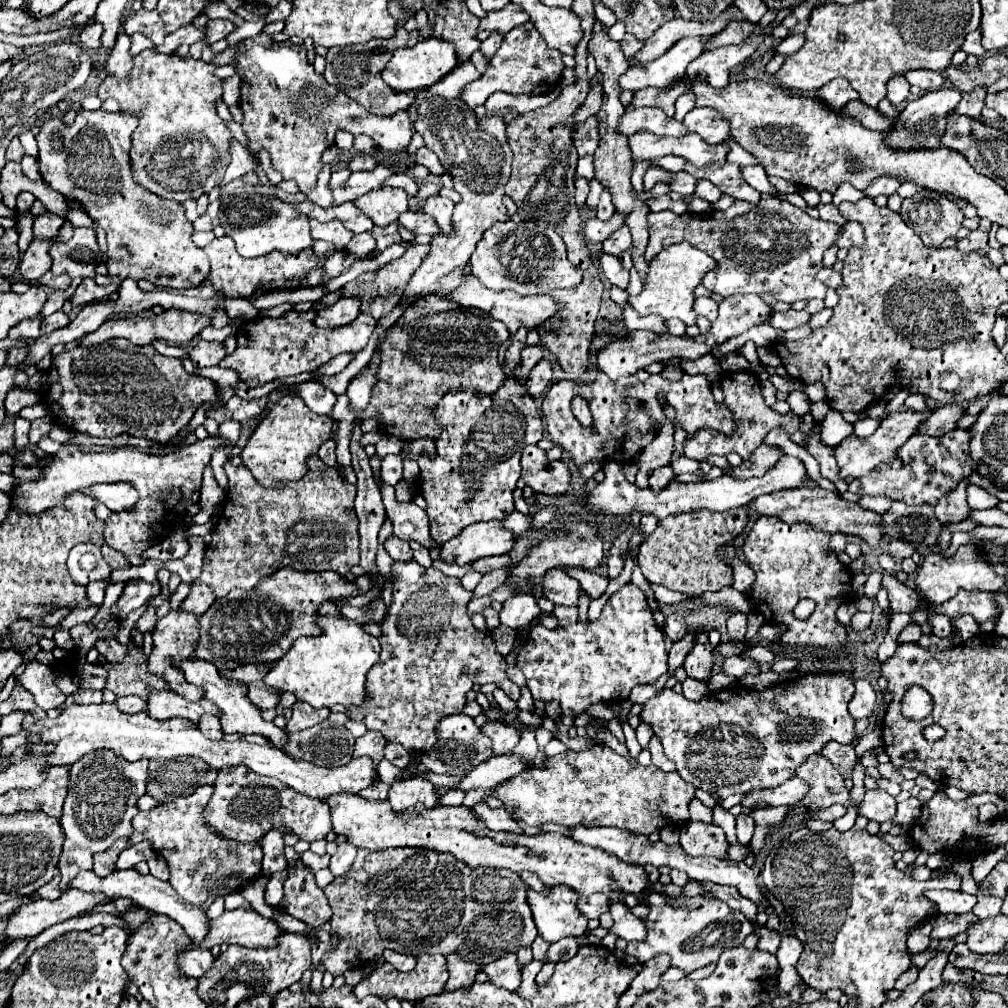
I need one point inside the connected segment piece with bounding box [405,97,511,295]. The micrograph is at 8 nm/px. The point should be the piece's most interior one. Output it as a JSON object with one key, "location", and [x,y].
{"location":[475,152]}

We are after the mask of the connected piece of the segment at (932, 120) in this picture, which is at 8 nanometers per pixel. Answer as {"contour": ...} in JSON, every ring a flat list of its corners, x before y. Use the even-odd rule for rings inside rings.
{"contour":[[943,87,937,91,929,91,921,95,915,101,909,101,909,105,899,113,899,123,893,131,889,131,887,143,891,147,901,147,901,149,933,149,941,145,941,137,945,133,945,123,947,123,947,113,951,113,957,103,961,101,961,93,951,87]]}

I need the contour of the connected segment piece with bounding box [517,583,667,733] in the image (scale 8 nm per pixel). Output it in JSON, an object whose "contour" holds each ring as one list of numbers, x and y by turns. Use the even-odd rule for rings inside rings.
{"contour":[[627,583,609,597,601,617,593,623,577,621,557,629,535,625,517,657,517,667,523,671,533,699,561,703,565,713,557,727,559,733,567,733,573,717,589,705,625,701,635,685,653,683,667,673,667,651,645,595,633,583]]}

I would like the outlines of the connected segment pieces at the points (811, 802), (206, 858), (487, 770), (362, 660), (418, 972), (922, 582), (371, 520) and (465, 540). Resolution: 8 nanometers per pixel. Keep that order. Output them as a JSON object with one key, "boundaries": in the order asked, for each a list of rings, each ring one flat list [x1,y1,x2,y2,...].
{"boundaries":[[[821,753,811,755,805,763,801,763,801,767,797,769,797,777,805,779,811,785,811,791,787,815,791,823,803,823,805,813,809,813,811,809,825,809,835,803,845,805,849,799,849,791,843,783,843,775]],[[209,785,197,787,193,795,189,797,177,797,173,803,157,805,151,811,141,811,133,819,135,833,127,839,119,839,109,851,97,853,93,871,99,877,109,875,115,871,117,857,123,849,139,843,139,841,153,841,155,849,163,855,168,864,172,887,185,901,191,901,193,905,205,903,205,877,213,875,213,879,225,879,225,875,241,875,241,879,255,877,261,871,261,859,263,851,259,843,237,843,231,839,221,839,221,835,213,835,213,827,209,827,203,821,203,809,209,797,213,795,213,789]],[[511,753,511,755,497,755,491,757,487,763,481,763,475,767,459,785,459,789,495,789,499,783,519,775,523,769,527,769,529,763,523,761,523,757]],[[321,617,319,625,323,635,297,639,289,653,273,663,271,671,265,675,265,683,295,693,297,699,307,701,315,709,335,703,345,707,361,705,365,699,365,675,379,659,379,641,365,633,359,623,345,617]],[[419,955,417,957,417,965,413,971,409,973,401,973,397,971,393,965,383,963,381,967,377,967,369,979,361,981,353,993,357,995,357,999,365,999,367,995,377,995,377,997,397,997,401,1001,417,1001,417,999,425,999,429,995,439,995,443,993,443,985,447,983,447,969,445,969,445,957,443,955]],[[969,541,957,549,955,555,943,557,941,553,929,553,921,569,917,573,917,587,919,591,935,605,941,605,957,595,959,589,965,591,1001,591,1005,587,1005,579,1001,579,993,567,989,567,989,561,981,555,981,543,983,541]],[[355,421,353,439,351,439,351,455,353,469,357,473,357,497,355,497,355,513,359,517,359,539,361,539,361,567,367,573,373,573,375,555,377,555,377,535,381,525,385,523,385,507,381,501,381,491,373,479,373,471,369,467,369,459,359,445,361,439,361,421]],[[487,521,469,525,457,535,441,545,441,557,447,563,469,565,481,557,491,555,505,555,513,549,515,539,509,531,501,525,501,521]]]}

